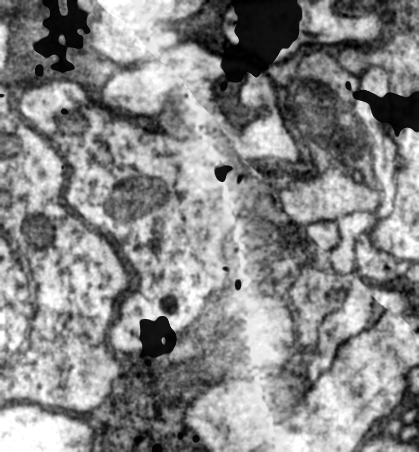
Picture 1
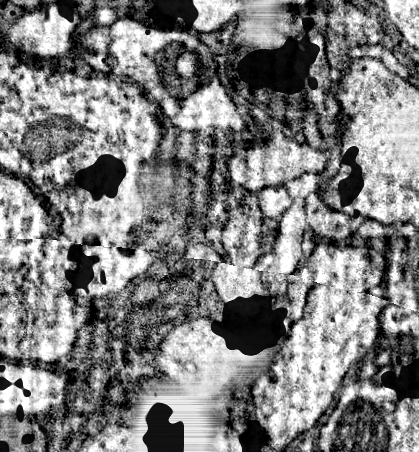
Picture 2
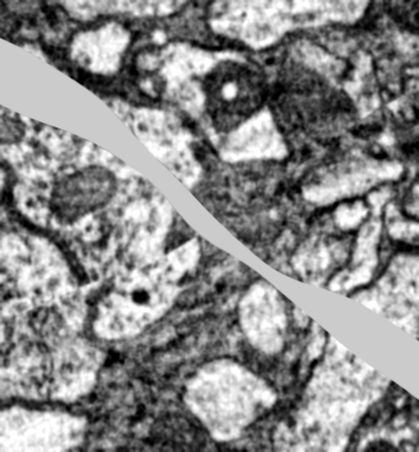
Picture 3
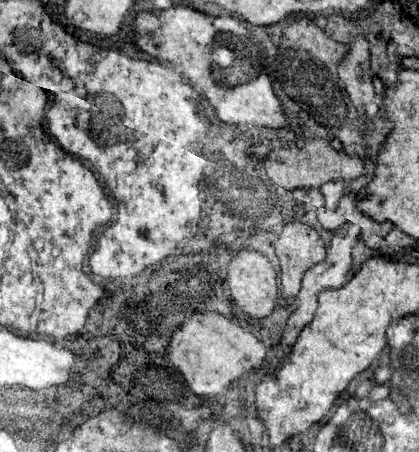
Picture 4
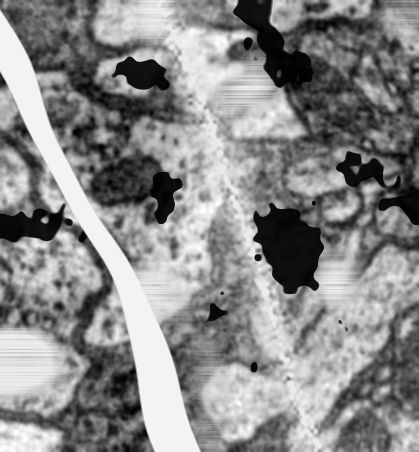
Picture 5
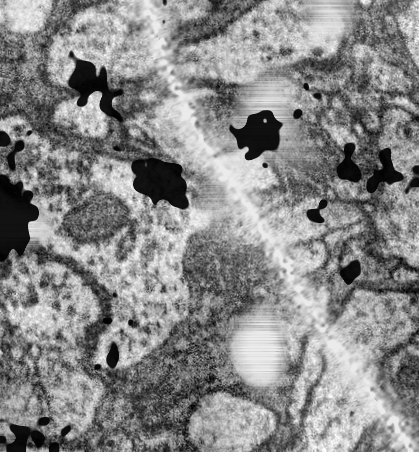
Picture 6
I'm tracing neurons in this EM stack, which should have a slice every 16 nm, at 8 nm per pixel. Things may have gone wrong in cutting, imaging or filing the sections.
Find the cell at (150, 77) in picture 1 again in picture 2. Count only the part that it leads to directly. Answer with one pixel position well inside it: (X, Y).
(47, 33)

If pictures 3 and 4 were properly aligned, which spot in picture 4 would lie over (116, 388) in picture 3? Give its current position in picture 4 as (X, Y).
(101, 330)

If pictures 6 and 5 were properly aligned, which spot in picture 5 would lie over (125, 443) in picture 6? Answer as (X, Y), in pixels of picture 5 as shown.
(102, 424)

